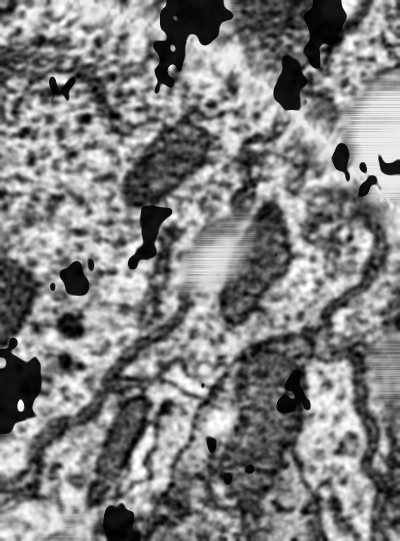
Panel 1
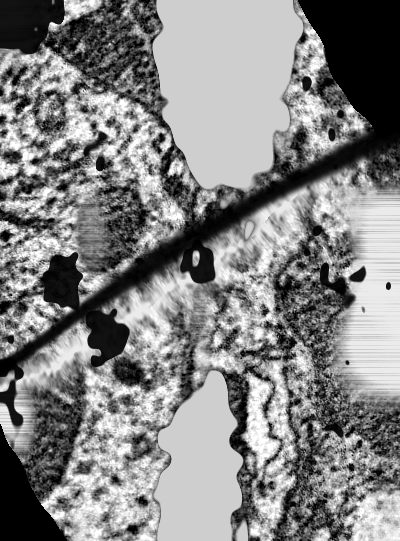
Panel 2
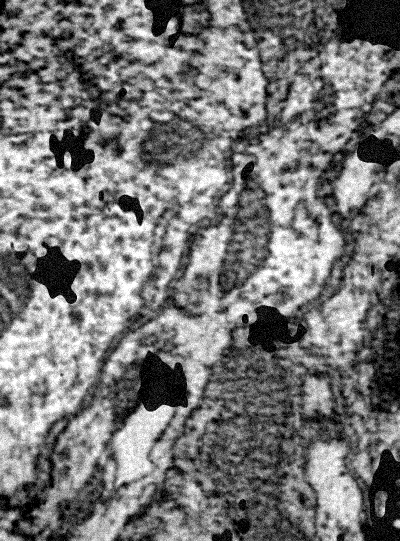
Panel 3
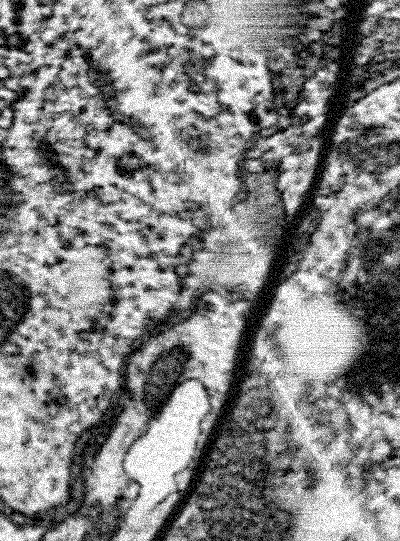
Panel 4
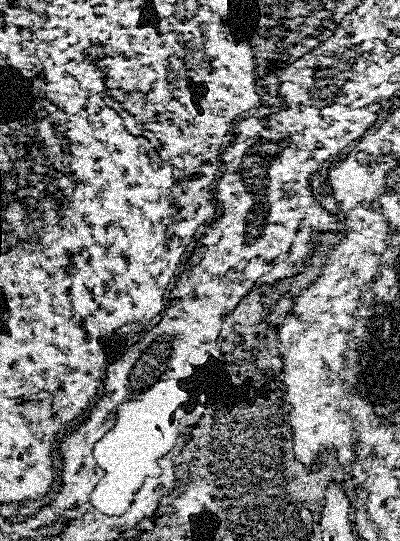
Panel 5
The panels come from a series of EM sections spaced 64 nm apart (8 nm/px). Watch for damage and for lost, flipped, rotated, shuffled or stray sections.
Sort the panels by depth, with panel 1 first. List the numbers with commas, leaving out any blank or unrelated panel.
1, 2, 3, 4, 5

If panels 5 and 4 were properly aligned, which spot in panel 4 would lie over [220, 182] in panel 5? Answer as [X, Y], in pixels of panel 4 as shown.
[234, 201]

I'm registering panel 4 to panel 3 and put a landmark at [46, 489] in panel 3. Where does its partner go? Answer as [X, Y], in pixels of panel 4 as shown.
[71, 503]

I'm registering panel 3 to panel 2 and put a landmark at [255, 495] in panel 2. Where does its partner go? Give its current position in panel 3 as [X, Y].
[102, 497]

